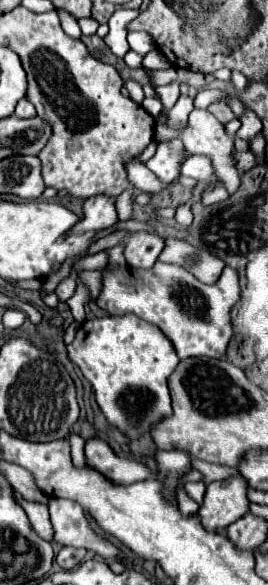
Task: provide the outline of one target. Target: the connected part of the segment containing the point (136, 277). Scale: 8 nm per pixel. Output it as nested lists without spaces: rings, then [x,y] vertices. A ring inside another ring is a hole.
[[[156,261],[152,269],[134,269],[130,265],[106,265],[102,291],[96,305],[110,315],[134,313],[140,319],[160,327],[174,343],[180,359],[212,357],[220,359],[232,337],[230,309],[240,299],[238,271],[224,267],[220,279],[212,285],[202,283],[182,265]]]

